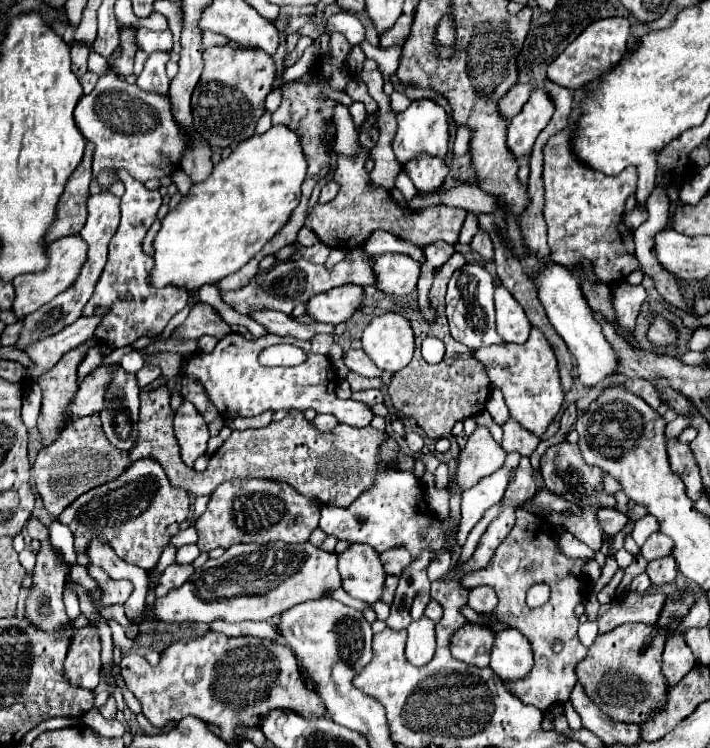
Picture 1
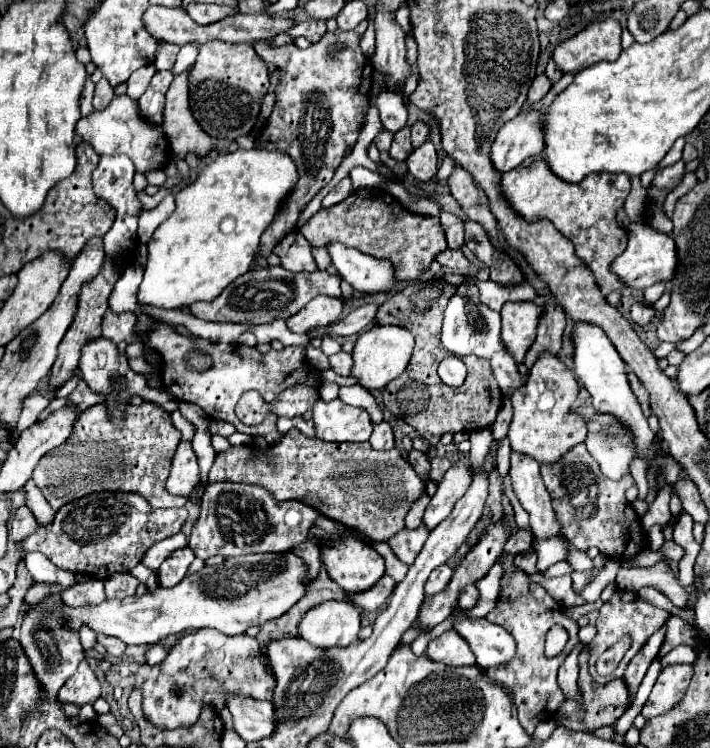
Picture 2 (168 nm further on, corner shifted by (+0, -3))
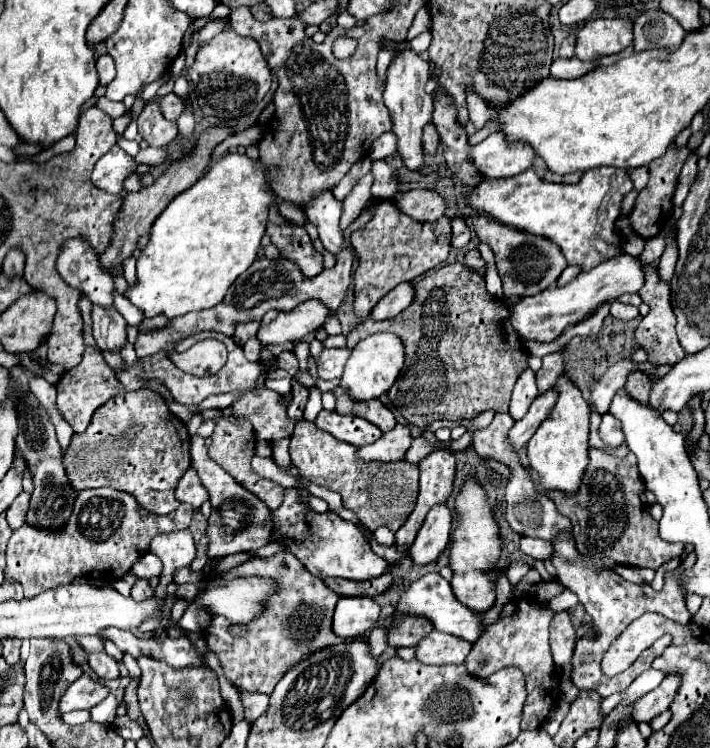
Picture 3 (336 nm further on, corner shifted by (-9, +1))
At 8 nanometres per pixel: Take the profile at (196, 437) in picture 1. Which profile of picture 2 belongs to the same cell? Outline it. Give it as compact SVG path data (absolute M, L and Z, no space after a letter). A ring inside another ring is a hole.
M182 440L178 444L178 450L176 450L174 460L172 460L172 470L170 470L170 478L166 482L166 490L170 494L188 496L198 480L200 480L198 458L192 450L192 444Z

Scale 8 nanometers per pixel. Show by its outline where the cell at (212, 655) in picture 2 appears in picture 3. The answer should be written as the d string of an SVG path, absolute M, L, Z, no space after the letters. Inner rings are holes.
M101 650L101 652L87 652L85 660L93 668L93 672L99 678L103 678L103 680L113 680L113 678L119 676L119 664L105 650Z

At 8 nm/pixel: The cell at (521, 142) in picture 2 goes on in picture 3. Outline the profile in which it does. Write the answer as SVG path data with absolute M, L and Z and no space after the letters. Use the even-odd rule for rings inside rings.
M493 132L481 144L473 146L469 154L471 164L485 180L517 176L531 168L533 158L535 158L535 152L531 150L531 146L525 146L525 144L511 146L501 132L499 134Z

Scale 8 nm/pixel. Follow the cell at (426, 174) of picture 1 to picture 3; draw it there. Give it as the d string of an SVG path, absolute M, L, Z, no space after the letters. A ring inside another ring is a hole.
M431 122L425 126L421 140L423 140L423 152L429 154L429 156L433 156L435 150L437 150L437 146L439 146L439 134L437 134L437 130L435 130L435 126Z

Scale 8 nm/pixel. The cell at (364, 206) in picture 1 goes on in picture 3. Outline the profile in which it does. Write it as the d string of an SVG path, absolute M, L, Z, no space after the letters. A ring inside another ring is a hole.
M381 200L373 220L363 230L353 232L351 244L359 256L359 266L353 274L353 312L363 320L397 284L411 282L447 260L451 252L451 222L447 216L441 216L431 224L421 224L399 212L391 200Z

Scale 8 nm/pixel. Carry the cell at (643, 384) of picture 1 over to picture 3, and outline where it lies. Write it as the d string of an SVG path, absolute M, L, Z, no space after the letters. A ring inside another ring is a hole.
M631 372L627 376L627 382L625 382L625 392L637 400L639 404L647 404L647 396L649 396L649 378L643 374L643 372Z

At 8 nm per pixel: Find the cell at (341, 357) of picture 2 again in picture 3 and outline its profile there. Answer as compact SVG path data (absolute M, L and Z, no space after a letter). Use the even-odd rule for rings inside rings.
M323 348L323 352L319 354L319 360L317 360L319 378L321 380L341 378L349 354L351 354L351 350L347 350L347 348L331 348L331 350Z

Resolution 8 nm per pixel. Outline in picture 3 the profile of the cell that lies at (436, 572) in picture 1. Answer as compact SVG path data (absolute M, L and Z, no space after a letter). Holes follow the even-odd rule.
M437 572L433 574L425 574L423 578L419 578L417 582L413 582L407 592L399 598L397 602L397 610L405 616L419 616L429 620L439 632L447 632L453 634L457 638L463 638L467 642L475 642L481 634L483 634L483 626L481 626L481 614L473 614L469 608L465 608L451 592L451 586L445 578L441 578Z

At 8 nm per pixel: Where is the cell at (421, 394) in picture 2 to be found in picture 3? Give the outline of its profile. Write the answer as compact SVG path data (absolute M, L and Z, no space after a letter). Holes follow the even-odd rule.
M451 262L431 270L427 276L415 282L413 304L395 316L393 320L377 322L373 318L363 320L347 334L347 348L353 348L359 340L373 332L391 332L403 340L405 346L405 366L399 380L387 392L393 406L403 414L409 424L427 428L433 420L465 420L475 418L485 410L507 412L511 390L523 370L529 368L529 352L521 346L521 338L513 332L509 324L509 310L501 298L491 296L485 290L485 278L461 262Z

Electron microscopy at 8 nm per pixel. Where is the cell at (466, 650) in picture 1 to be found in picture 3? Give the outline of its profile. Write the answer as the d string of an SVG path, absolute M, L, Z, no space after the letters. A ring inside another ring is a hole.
M433 630L415 646L415 658L423 664L437 664L437 666L463 664L469 650L471 650L469 642Z

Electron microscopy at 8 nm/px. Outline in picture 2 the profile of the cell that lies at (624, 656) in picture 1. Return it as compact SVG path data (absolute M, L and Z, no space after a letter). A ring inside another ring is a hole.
M582 646L582 654L578 656L578 664L580 664L578 686L580 686L580 692L584 696L584 708L578 708L576 704L572 704L572 700L566 700L554 716L554 720L560 724L560 712L562 712L562 720L564 720L562 726L566 726L570 730L578 730L578 732L594 732L596 728L612 726L632 704L632 694L626 690L626 682L622 682L622 678L616 678L604 686L594 682L594 678L588 672L588 666L586 666L588 656L590 656L590 646ZM566 720L570 720L570 724L566 724Z

